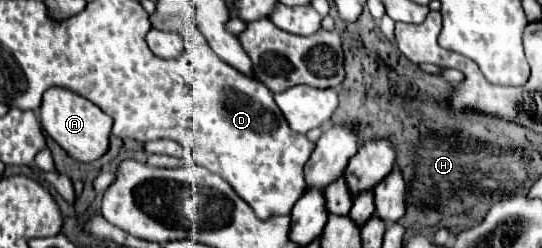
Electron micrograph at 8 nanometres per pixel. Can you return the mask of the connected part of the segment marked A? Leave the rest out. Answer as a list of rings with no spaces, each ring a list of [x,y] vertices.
[[[50,88],[44,94],[40,106],[40,124],[44,132],[62,146],[70,158],[78,162],[94,162],[108,152],[110,146],[110,128],[112,118],[108,118],[94,102],[66,90],[66,88]]]

